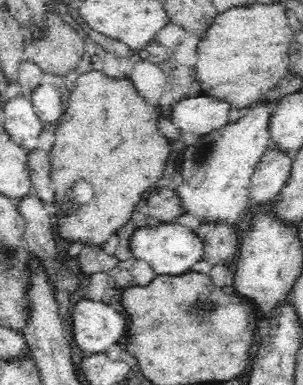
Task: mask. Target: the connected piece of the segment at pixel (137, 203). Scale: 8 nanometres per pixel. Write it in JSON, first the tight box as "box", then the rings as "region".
{"box":[49,69,171,275],"region":[[[91,69],[90,72],[84,72],[80,74],[75,80],[75,86],[71,89],[68,103],[65,106],[65,114],[61,116],[61,119],[54,125],[55,129],[55,143],[49,151],[49,157],[51,162],[51,182],[52,191],[55,195],[52,206],[56,208],[55,214],[57,217],[57,232],[58,237],[63,243],[84,243],[84,248],[79,251],[78,259],[76,261],[77,270],[81,272],[81,275],[92,275],[96,272],[110,271],[117,267],[120,263],[115,255],[110,256],[102,250],[102,246],[113,236],[132,216],[136,208],[141,208],[143,201],[148,192],[154,188],[159,178],[163,175],[164,169],[169,162],[171,153],[171,142],[168,142],[164,136],[158,134],[158,120],[162,113],[158,110],[159,106],[152,106],[152,104],[146,104],[146,100],[136,91],[134,84],[130,81],[130,77],[114,77],[106,76],[104,72],[98,72],[97,69]]]}

